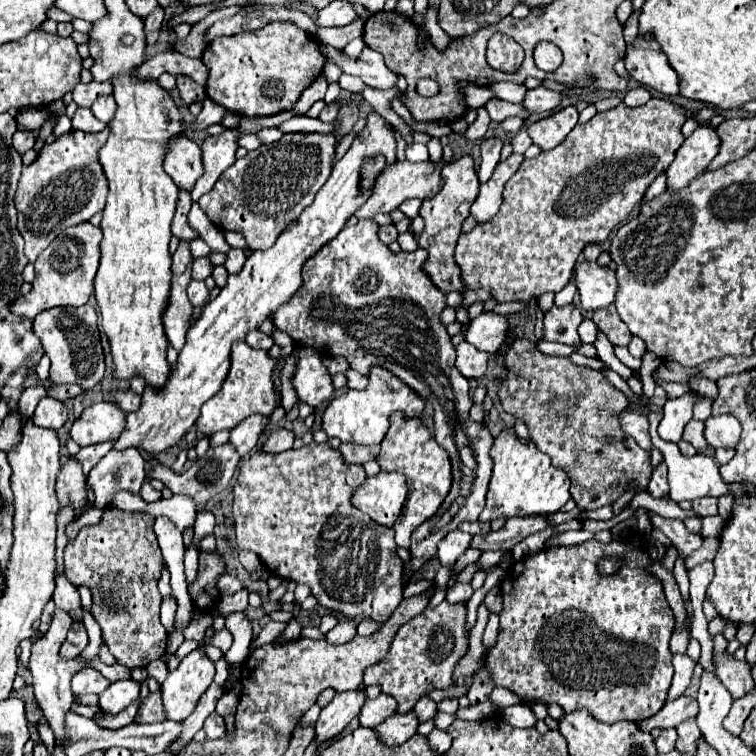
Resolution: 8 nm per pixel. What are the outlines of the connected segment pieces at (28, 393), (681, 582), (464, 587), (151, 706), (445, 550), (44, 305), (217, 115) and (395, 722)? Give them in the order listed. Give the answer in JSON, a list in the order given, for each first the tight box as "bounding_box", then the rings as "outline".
[{"bounding_box":[20,387,46,417],"outline":[[[32,387],[32,389],[26,389],[24,395],[20,395],[20,415],[28,415],[32,417],[38,401],[46,397],[46,389],[44,387]]]},{"bounding_box":[673,554,690,602],"outline":[[[678,554],[675,567],[673,570],[673,575],[676,579],[676,582],[678,583],[681,595],[682,597],[684,597],[685,602],[690,599],[689,579],[687,573],[688,571],[685,568],[684,559],[680,556],[680,554]]]},{"bounding_box":[446,583,474,603],"outline":[[[456,583],[456,585],[446,593],[446,599],[448,599],[448,603],[458,603],[458,601],[470,599],[472,593],[474,593],[474,589],[470,587],[470,583]]]},{"bounding_box":[134,693,164,723],"outline":[[[152,693],[140,705],[134,723],[158,723],[158,721],[164,721],[162,697],[160,697],[160,693]]]},{"bounding_box":[438,531,472,565],"outline":[[[464,531],[448,533],[438,545],[438,559],[442,565],[454,565],[456,559],[470,547],[472,535]]]},{"bounding_box":[12,223,102,319],"outline":[[[82,223],[78,227],[70,227],[64,233],[60,233],[34,261],[36,277],[32,281],[32,291],[16,299],[16,303],[12,303],[12,311],[16,311],[16,315],[20,317],[34,319],[40,311],[52,307],[84,305],[94,289],[94,277],[100,261],[100,247],[98,247],[100,239],[102,239],[100,227],[94,227],[90,223]]]},{"bounding_box":[192,97,226,131],"outline":[[[207,97],[203,102],[201,113],[196,117],[196,121],[194,121],[192,131],[196,131],[196,129],[202,131],[202,129],[206,129],[212,123],[220,123],[220,119],[224,115],[226,115],[226,109]]]},{"bounding_box":[374,713,418,745],"outline":[[[404,713],[404,715],[392,715],[388,719],[384,719],[384,723],[378,723],[374,727],[376,735],[380,735],[380,743],[384,745],[402,745],[406,743],[418,729],[418,719],[416,713]]]}]

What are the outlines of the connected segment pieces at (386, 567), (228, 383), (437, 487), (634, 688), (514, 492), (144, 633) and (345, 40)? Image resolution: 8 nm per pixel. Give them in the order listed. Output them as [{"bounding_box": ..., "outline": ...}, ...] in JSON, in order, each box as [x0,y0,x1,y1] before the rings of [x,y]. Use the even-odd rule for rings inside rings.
[{"bounding_box":[232,441,404,623],"outline":[[[312,441],[302,449],[288,449],[276,455],[262,455],[260,451],[254,451],[240,467],[240,475],[234,485],[232,513],[236,525],[236,545],[240,549],[254,551],[272,575],[308,585],[322,607],[342,613],[348,619],[368,617],[376,623],[386,623],[402,601],[404,567],[396,555],[394,531],[372,523],[368,515],[350,503],[354,489],[364,479],[364,467],[348,465],[342,459],[342,453],[332,449],[328,443]]]},{"bounding_box":[196,343,280,435],"outline":[[[234,343],[228,379],[224,381],[224,387],[220,387],[220,391],[208,403],[204,403],[202,413],[196,419],[198,433],[214,435],[216,431],[222,431],[222,429],[234,429],[240,421],[244,421],[252,413],[270,417],[274,407],[280,403],[280,395],[274,393],[272,389],[274,367],[276,367],[276,359],[268,357],[266,351],[252,349],[246,343]]]},{"bounding_box":[376,413,452,549],"outline":[[[394,413],[390,417],[390,429],[380,443],[380,455],[376,461],[378,461],[380,469],[396,469],[406,475],[408,501],[406,501],[400,517],[394,523],[394,531],[396,531],[396,543],[408,549],[410,533],[438,511],[440,503],[444,501],[444,497],[450,491],[452,465],[450,465],[448,453],[444,451],[444,447],[440,447],[432,439],[432,433],[420,419],[410,419],[410,417],[404,417],[402,413]]]},{"bounding_box":[484,539,674,723],"outline":[[[592,539],[592,541],[580,543],[580,545],[572,545],[572,547],[546,547],[536,555],[530,555],[530,557],[524,557],[524,559],[516,561],[506,571],[506,577],[500,583],[502,599],[504,599],[504,609],[500,613],[500,635],[498,635],[496,647],[492,647],[488,651],[486,663],[484,663],[486,669],[490,671],[492,679],[494,679],[494,685],[510,689],[512,693],[516,693],[524,701],[558,703],[564,709],[564,713],[570,713],[574,709],[584,707],[602,723],[618,723],[618,721],[624,721],[624,719],[640,723],[640,721],[656,715],[658,709],[666,703],[666,695],[668,695],[668,689],[670,689],[670,683],[672,683],[672,673],[674,673],[672,653],[670,653],[670,647],[668,647],[668,639],[670,639],[672,629],[674,629],[674,613],[672,613],[672,609],[666,601],[662,583],[646,571],[646,567],[650,563],[652,561],[648,559],[648,553],[638,545],[638,541],[616,541],[616,539],[608,545]],[[606,555],[616,555],[624,561],[622,569],[616,571],[614,575],[608,575],[608,577],[598,575],[598,571],[596,571],[598,559],[606,557]]]},{"bounding_box":[480,429,570,521],"outline":[[[504,429],[492,445],[490,457],[494,461],[492,479],[488,485],[486,507],[480,515],[480,521],[510,519],[510,517],[530,517],[530,515],[552,515],[570,499],[570,481],[562,469],[552,467],[550,457],[536,449],[528,439],[522,441],[514,431]]]},{"bounding_box":[64,507,166,669],"outline":[[[106,507],[104,517],[100,525],[82,527],[78,537],[74,541],[68,541],[64,549],[64,573],[66,579],[74,585],[86,585],[92,591],[92,615],[98,621],[104,641],[110,649],[110,653],[116,657],[120,665],[126,665],[128,669],[134,667],[146,667],[150,661],[160,659],[166,653],[166,633],[160,623],[160,593],[158,593],[158,579],[164,567],[164,559],[154,535],[154,519],[144,513],[128,513],[120,511],[116,507]]]},{"bounding_box":[316,17,364,49],"outline":[[[358,17],[352,23],[344,25],[344,27],[332,27],[332,29],[318,29],[316,35],[318,39],[322,39],[322,43],[328,43],[336,49],[344,49],[352,39],[362,37],[364,33],[364,21]]]}]

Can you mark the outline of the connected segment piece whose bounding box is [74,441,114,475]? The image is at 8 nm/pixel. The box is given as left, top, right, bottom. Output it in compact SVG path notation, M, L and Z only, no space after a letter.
M106 441L106 443L96 443L96 445L88 445L88 447L82 447L76 455L74 455L74 459L76 461L80 461L80 465L82 465L82 469L84 469L84 475L88 475L88 471L112 449L112 441Z

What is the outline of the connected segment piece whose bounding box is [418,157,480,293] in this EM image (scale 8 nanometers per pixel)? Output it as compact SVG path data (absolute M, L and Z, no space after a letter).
M466 157L460 161L450 161L442 169L442 177L444 177L444 187L440 189L440 193L432 199L426 199L420 207L420 217L424 219L424 231L418 235L418 247L428 251L428 259L424 261L424 271L432 279L432 283L442 293L450 293L450 291L460 293L462 283L460 283L460 269L454 263L454 249L460 235L460 225L470 215L470 205L478 195L480 183L474 171L474 161Z

